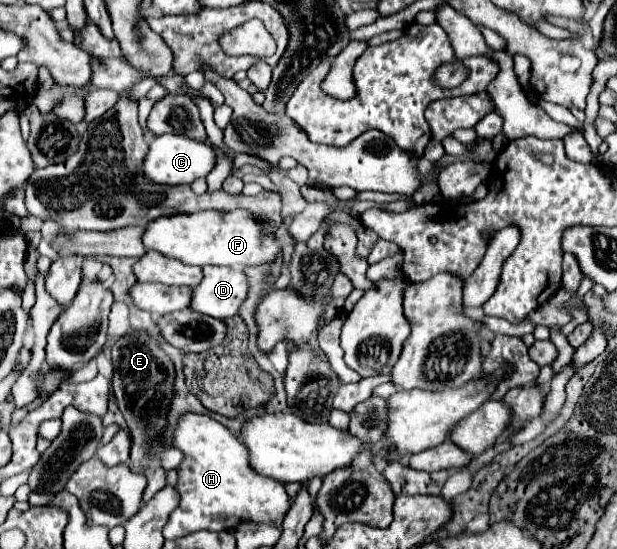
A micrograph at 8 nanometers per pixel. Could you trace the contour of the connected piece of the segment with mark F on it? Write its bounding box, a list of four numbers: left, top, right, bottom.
[143,210,281,268]

